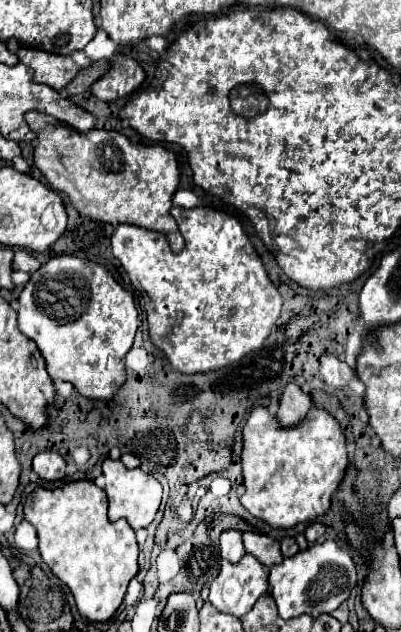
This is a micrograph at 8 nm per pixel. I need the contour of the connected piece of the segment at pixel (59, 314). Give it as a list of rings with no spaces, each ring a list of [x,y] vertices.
[[[75,256],[49,258],[25,284],[19,294],[19,330],[37,344],[45,368],[53,380],[71,382],[77,392],[91,400],[111,400],[125,382],[125,354],[133,346],[139,326],[139,314],[133,296],[123,290],[113,276],[99,264]]]

